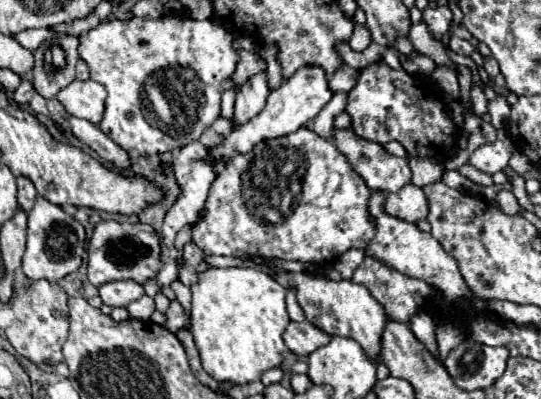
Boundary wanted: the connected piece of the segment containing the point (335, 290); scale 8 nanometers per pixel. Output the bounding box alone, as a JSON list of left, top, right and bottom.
[244,254,388,356]

